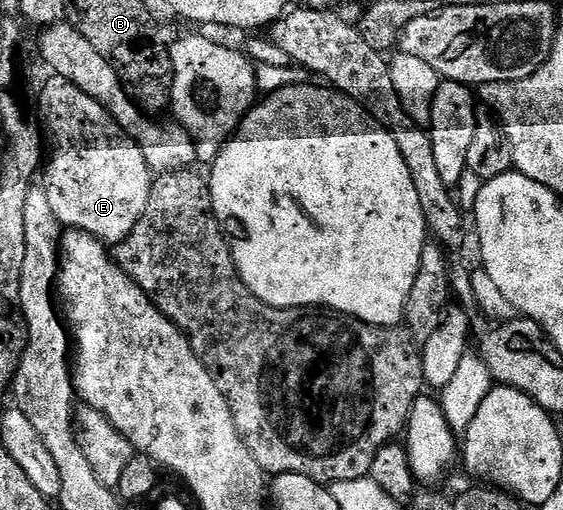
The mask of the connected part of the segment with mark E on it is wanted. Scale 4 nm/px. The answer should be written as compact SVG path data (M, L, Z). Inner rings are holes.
M55 74L49 75L44 89L38 92L38 108L42 113L43 123L52 131L52 157L47 157L46 167L42 172L42 187L46 198L50 198L50 207L65 229L85 232L96 240L103 240L105 245L120 244L132 236L138 218L146 210L154 173L148 167L142 150L130 137L124 135L114 122L110 113L94 98L90 98L78 86L66 78Z

